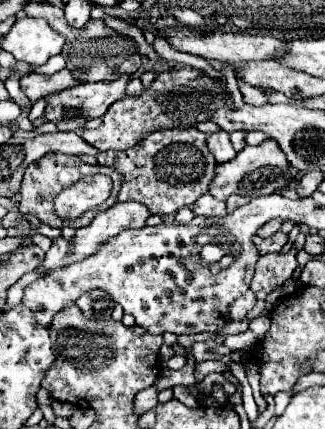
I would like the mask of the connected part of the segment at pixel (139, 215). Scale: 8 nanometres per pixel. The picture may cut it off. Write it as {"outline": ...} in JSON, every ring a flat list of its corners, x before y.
{"outline":[[117,202,117,204,111,206,109,210,99,212,89,226,79,228,71,240,65,240,63,236,57,238,57,240,53,240,53,246,47,250,45,260,43,260,43,264,39,266,39,272,41,272,41,274,51,274,51,272,55,272,55,270,59,270,59,268,65,268,67,264,85,260,87,256,95,254,101,244,105,244,109,238,117,236,121,230,125,230,125,228,143,228,147,216,149,216,149,210,147,210,143,204,139,204,139,202,123,202,123,204]]}

